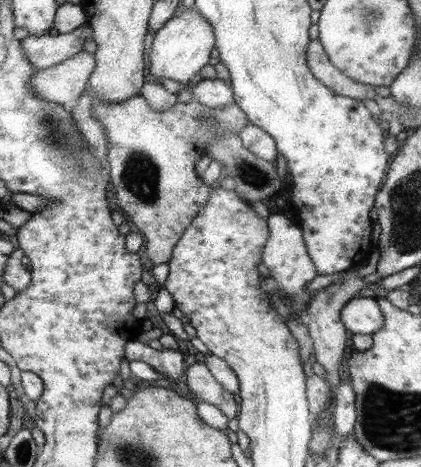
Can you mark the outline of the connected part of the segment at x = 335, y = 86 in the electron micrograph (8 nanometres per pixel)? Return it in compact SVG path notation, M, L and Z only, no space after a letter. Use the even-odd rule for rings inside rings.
M317 39L307 42L305 64L313 73L313 77L333 94L358 101L373 100L376 95L374 86L362 85L360 82L341 74L341 71L329 62L321 43Z

